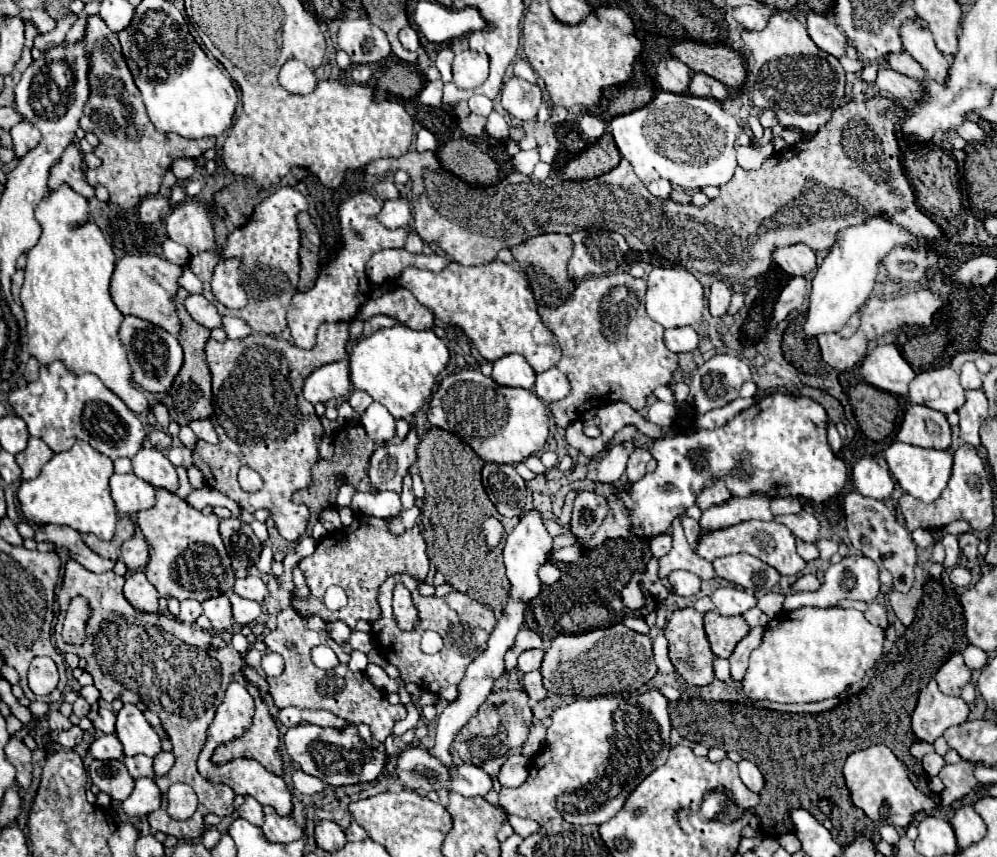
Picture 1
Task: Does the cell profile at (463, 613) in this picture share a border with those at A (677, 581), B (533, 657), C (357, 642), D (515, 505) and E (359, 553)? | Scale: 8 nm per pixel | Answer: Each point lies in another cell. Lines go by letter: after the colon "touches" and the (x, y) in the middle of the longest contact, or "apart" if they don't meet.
A: apart
B: apart
C: touches (372, 639)
D: apart
E: touches (382, 583)

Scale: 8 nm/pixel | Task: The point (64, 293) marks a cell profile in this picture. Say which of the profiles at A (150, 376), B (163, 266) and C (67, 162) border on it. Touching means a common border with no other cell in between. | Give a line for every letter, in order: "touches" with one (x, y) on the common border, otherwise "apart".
A: touches (127, 356)
B: touches (110, 293)
C: touches (70, 188)

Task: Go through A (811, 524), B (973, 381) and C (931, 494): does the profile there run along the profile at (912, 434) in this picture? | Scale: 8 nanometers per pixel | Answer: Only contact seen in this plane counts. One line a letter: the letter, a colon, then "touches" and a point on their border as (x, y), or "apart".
A: apart
B: apart
C: touches (921, 446)

